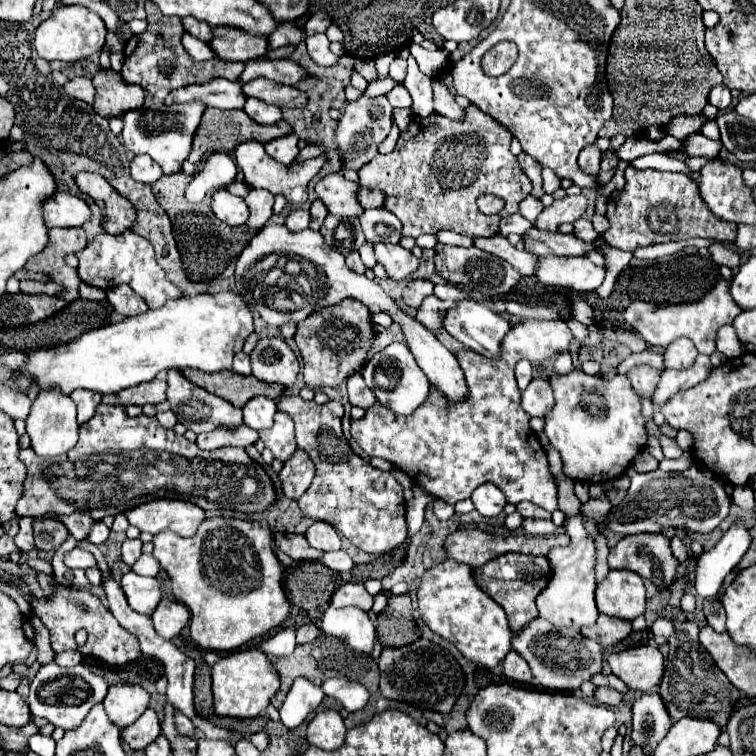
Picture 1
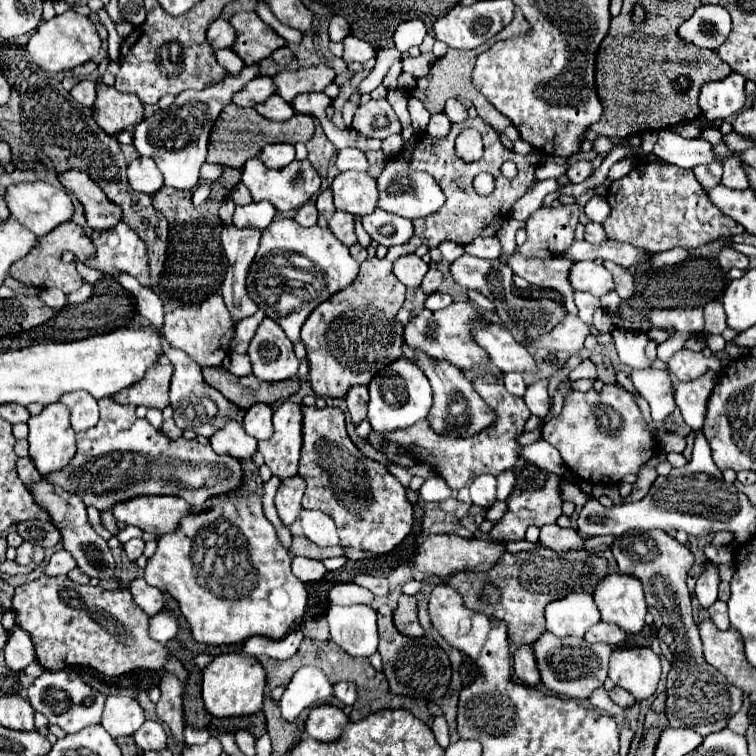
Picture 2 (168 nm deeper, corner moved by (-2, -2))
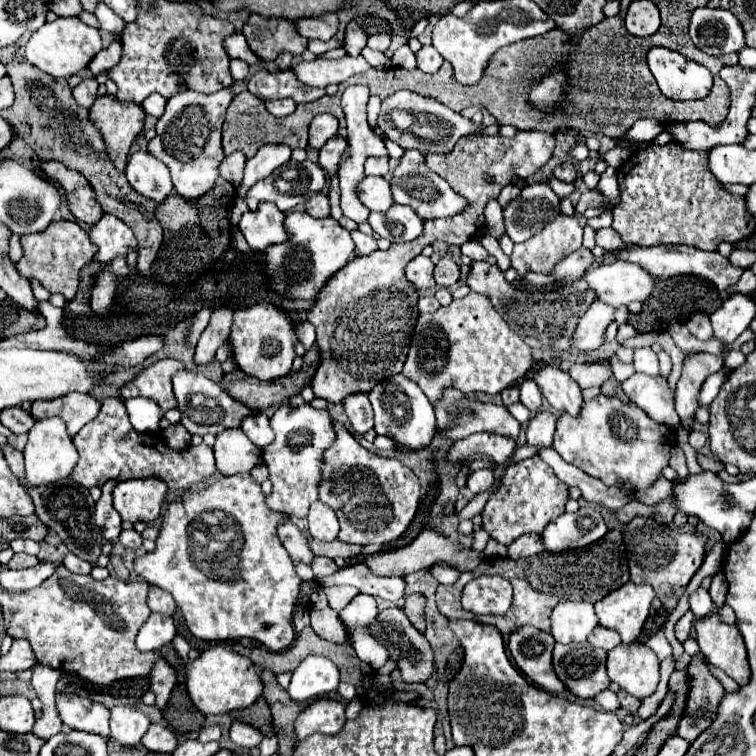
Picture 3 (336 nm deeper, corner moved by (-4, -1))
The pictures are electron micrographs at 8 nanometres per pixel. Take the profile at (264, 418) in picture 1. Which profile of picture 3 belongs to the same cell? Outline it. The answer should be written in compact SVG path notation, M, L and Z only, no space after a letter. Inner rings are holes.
M256 413L256 415L250 415L242 421L242 427L244 435L260 449L264 449L270 441L274 441L274 433L270 431L270 425L268 425L268 417L264 413Z

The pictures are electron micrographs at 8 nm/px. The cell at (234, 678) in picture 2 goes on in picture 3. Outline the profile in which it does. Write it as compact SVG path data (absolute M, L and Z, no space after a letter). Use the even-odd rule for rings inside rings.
M214 645L186 665L186 691L194 707L204 715L220 715L250 707L262 695L262 679L248 657L242 657L230 647Z

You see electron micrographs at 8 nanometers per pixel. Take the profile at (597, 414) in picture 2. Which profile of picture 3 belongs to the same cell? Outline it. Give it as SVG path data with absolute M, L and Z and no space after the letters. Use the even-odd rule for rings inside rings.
M600 395L600 397L592 399L592 401L586 401L582 405L582 413L578 417L562 413L558 417L558 421L556 421L556 433L554 433L554 441L552 441L552 447L558 451L558 455L566 463L576 465L586 475L590 475L594 479L600 479L604 485L622 487L622 489L632 491L632 493L648 489L656 479L662 477L662 469L668 465L672 445L676 445L676 439L672 437L672 429L670 427L652 421L634 403L624 405L616 397L608 399L604 395Z

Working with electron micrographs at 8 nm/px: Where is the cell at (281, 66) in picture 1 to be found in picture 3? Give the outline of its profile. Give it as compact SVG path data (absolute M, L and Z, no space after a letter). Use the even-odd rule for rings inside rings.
M222 89L212 95L184 91L168 99L166 111L156 123L158 135L148 143L148 151L170 169L174 189L186 201L198 201L206 195L220 175L218 165L226 157L222 151L222 123L230 101L230 89Z

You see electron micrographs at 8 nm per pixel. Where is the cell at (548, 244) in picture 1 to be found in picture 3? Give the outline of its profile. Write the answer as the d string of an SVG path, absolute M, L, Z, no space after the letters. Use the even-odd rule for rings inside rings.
M628 245L626 249L614 253L616 259L622 259L622 261L630 261L630 263L638 263L642 267L646 267L646 271L650 271L652 277L658 277L658 279L670 279L670 277L678 277L678 275L688 275L690 269L694 269L694 277L700 277L700 279L706 279L710 281L720 299L726 301L730 295L728 295L728 287L732 287L740 275L742 275L742 269L732 265L728 261L728 257L720 255L718 251L702 251L702 249L696 249L696 247L688 247L688 245L666 245L666 247L634 247L634 245Z

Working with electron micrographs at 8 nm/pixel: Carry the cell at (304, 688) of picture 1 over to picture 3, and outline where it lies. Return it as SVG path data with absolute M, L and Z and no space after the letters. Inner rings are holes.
M308 655L294 669L288 693L294 701L306 701L336 691L338 683L340 673L330 659L322 655Z

